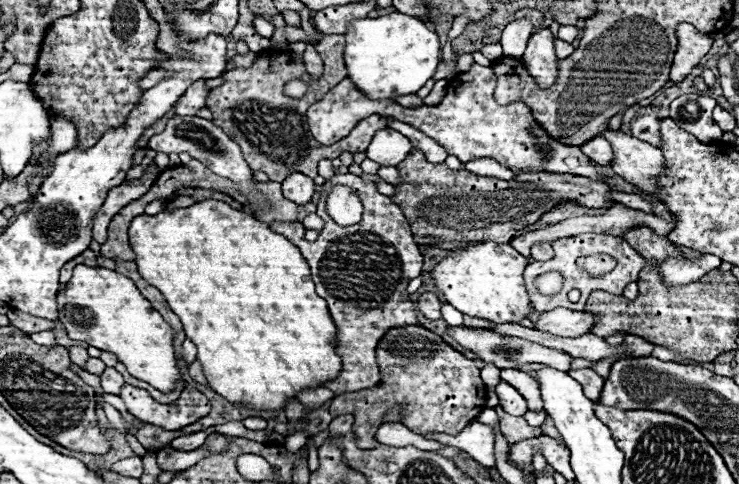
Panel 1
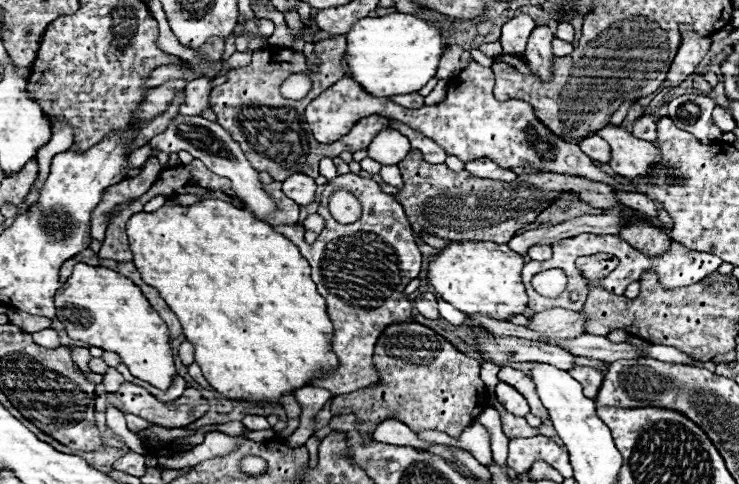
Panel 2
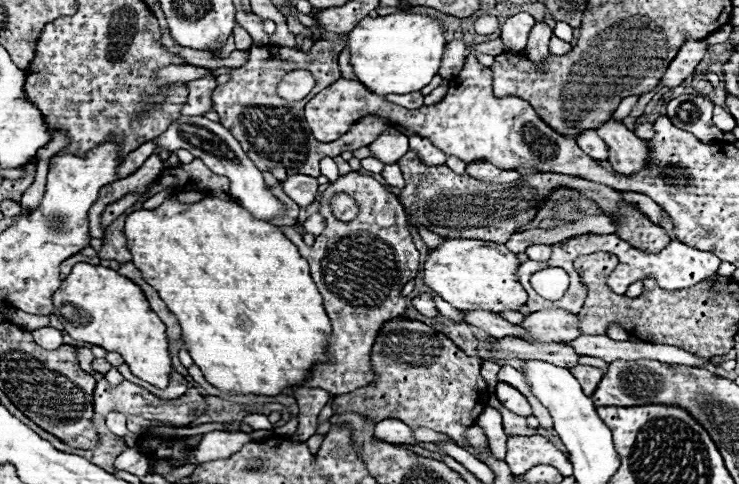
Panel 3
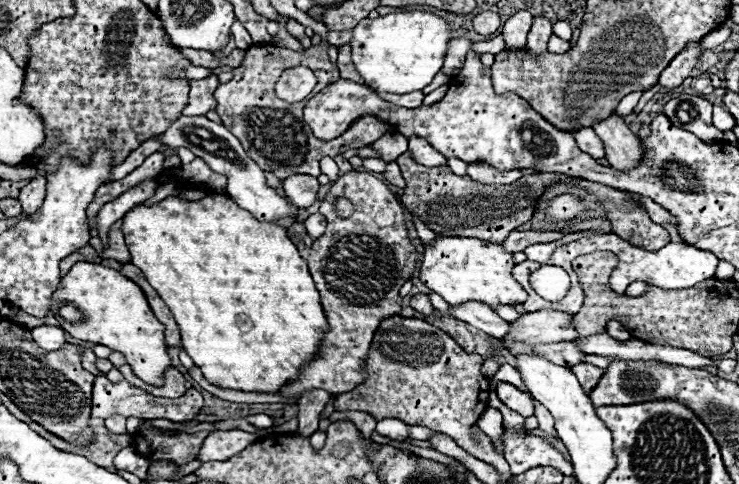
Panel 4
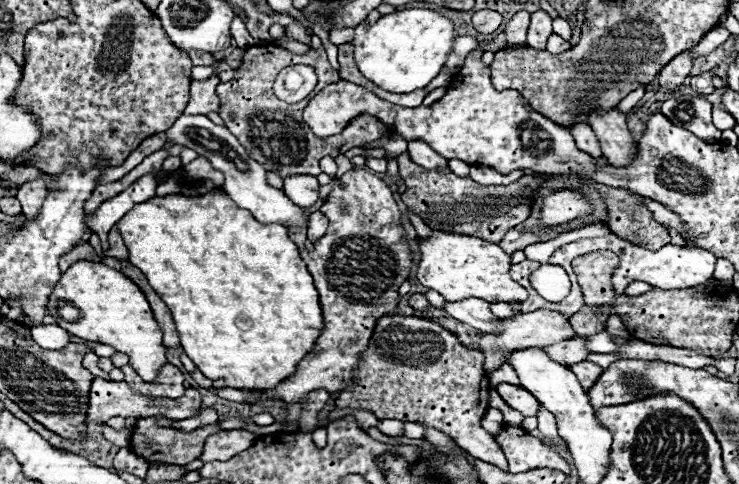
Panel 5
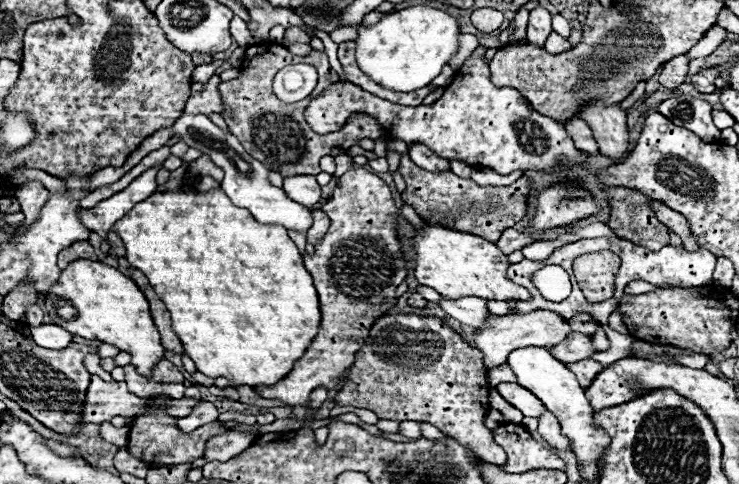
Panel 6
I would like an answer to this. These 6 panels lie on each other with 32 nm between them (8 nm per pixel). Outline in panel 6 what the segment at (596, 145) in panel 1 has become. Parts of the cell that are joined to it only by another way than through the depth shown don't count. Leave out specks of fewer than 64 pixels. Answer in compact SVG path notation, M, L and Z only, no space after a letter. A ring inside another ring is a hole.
M574 118L574 120L570 120L570 122L566 124L566 130L568 130L570 136L574 138L574 144L576 144L578 150L588 152L588 154L592 154L592 156L598 156L598 154L600 154L600 150L598 150L598 146L596 146L596 140L594 140L594 136L592 136L592 130L590 130L590 126L588 126L586 122Z

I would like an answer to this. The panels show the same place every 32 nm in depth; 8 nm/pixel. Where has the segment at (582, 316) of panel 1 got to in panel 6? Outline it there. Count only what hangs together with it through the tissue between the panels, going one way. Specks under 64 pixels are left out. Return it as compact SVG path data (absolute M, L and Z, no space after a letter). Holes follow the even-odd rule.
M536 310L530 314L510 314L510 316L490 316L488 328L476 330L476 348L484 354L484 366L488 370L500 366L506 362L508 354L516 348L524 346L554 346L562 342L572 328L568 326L568 320L560 314L552 314L550 310Z

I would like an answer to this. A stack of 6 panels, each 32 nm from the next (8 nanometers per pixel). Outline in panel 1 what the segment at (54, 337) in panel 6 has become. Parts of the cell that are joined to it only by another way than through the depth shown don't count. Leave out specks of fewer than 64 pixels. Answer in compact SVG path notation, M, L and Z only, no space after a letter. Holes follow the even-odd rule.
M44 330L44 332L36 332L36 334L28 334L36 344L42 344L42 346L56 346L54 342L54 332L52 330Z

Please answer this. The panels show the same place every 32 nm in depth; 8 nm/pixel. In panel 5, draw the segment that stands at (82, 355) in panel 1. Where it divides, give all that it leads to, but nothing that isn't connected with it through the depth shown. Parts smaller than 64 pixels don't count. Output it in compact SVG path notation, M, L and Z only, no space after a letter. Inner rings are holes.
M88 352L88 354L84 354L84 360L82 360L82 366L86 368L86 370L90 370L94 376L100 376L100 378L106 378L108 380L108 374L106 372L102 372L98 366L98 356L94 354L94 352Z

